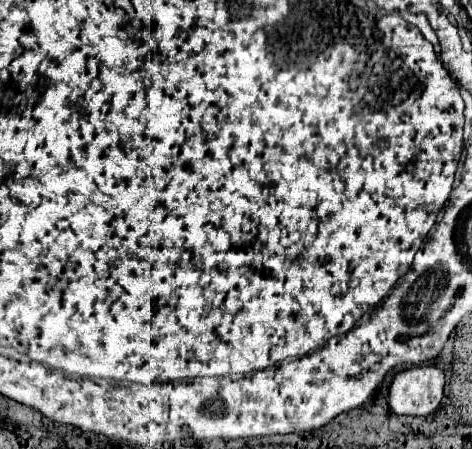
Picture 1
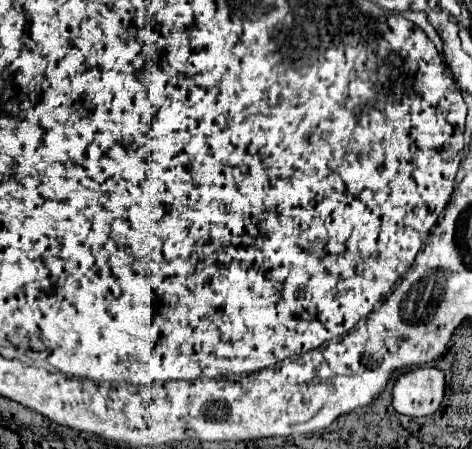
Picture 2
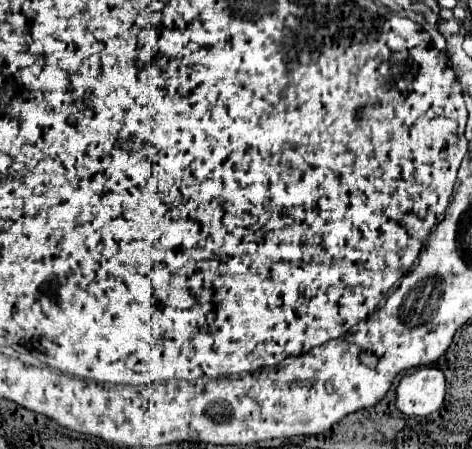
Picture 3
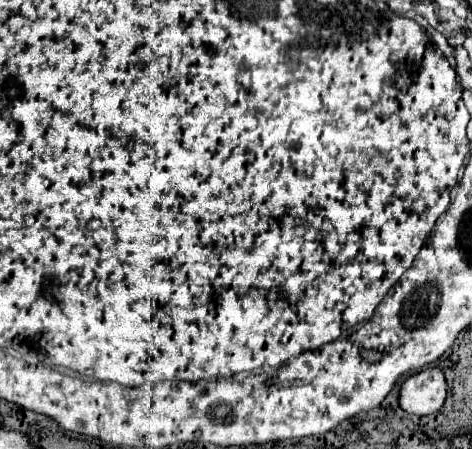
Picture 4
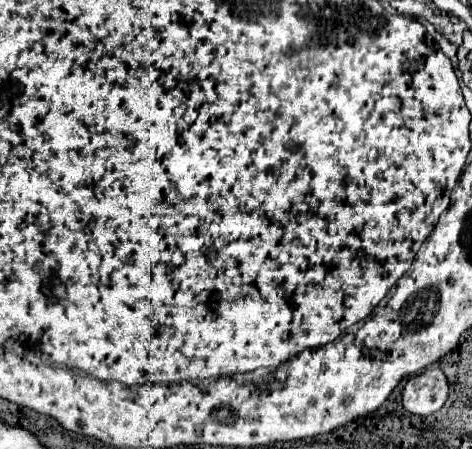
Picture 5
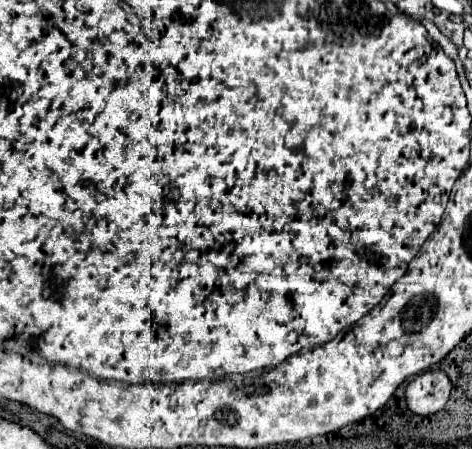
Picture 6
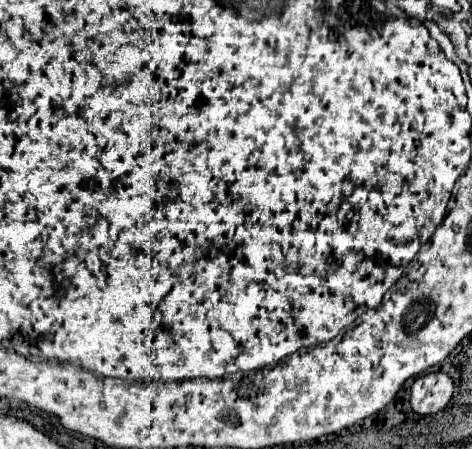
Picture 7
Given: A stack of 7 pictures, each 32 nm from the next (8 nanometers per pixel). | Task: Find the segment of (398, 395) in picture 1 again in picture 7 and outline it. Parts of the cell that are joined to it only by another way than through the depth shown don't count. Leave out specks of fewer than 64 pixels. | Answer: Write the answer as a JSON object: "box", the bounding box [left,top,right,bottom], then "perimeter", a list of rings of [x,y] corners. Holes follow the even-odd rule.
{"box":[410,372,454,414],"perimeter":[[[428,372],[418,376],[410,386],[410,406],[416,414],[436,414],[444,410],[452,398],[454,382],[444,372]]]}

